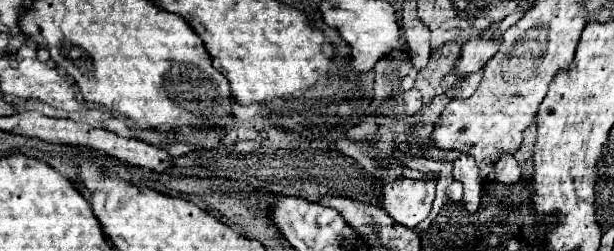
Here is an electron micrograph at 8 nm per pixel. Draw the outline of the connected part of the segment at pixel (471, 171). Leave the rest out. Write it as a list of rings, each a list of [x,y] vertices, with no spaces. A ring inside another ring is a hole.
[[[461,155],[454,161],[454,170],[451,173],[455,181],[461,181],[464,186],[462,201],[469,213],[475,213],[479,209],[479,189],[483,181],[479,181],[479,169],[475,165],[475,159],[471,155]]]

